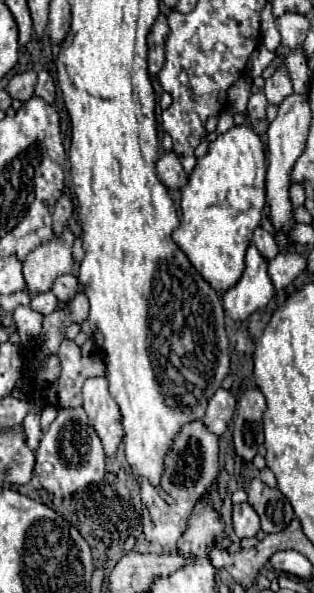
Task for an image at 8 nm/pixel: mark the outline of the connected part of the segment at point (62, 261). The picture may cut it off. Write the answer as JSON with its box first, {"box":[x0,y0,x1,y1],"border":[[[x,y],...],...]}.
{"box":[23,228,73,292],"border":[[[65,228],[61,236],[55,236],[49,242],[41,244],[25,258],[23,276],[29,292],[47,292],[51,290],[51,284],[59,274],[67,274],[73,270],[73,240],[73,232]]]}

